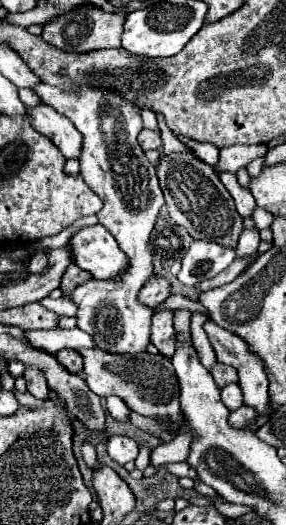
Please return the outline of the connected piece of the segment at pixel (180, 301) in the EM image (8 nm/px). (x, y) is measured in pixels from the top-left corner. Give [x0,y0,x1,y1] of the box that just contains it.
[155,294,210,319]

